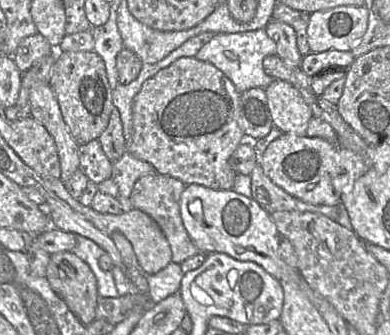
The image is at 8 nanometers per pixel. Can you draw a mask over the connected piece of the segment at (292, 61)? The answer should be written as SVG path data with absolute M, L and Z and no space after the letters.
M271 19L264 29L276 45L276 55L288 64L299 67L303 57L298 51L293 28Z

